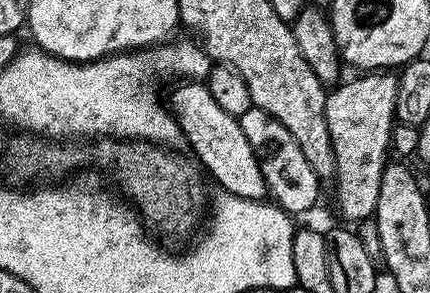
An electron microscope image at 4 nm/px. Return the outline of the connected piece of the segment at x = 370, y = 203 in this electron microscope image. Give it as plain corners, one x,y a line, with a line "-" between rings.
386,69
362,73
357,77
359,79
347,78
339,82
327,94
324,109
328,137
332,139
333,155
336,157
336,201
339,211
350,223
371,218
379,200
383,169
391,150
390,134
396,122
394,110
398,88
397,74

